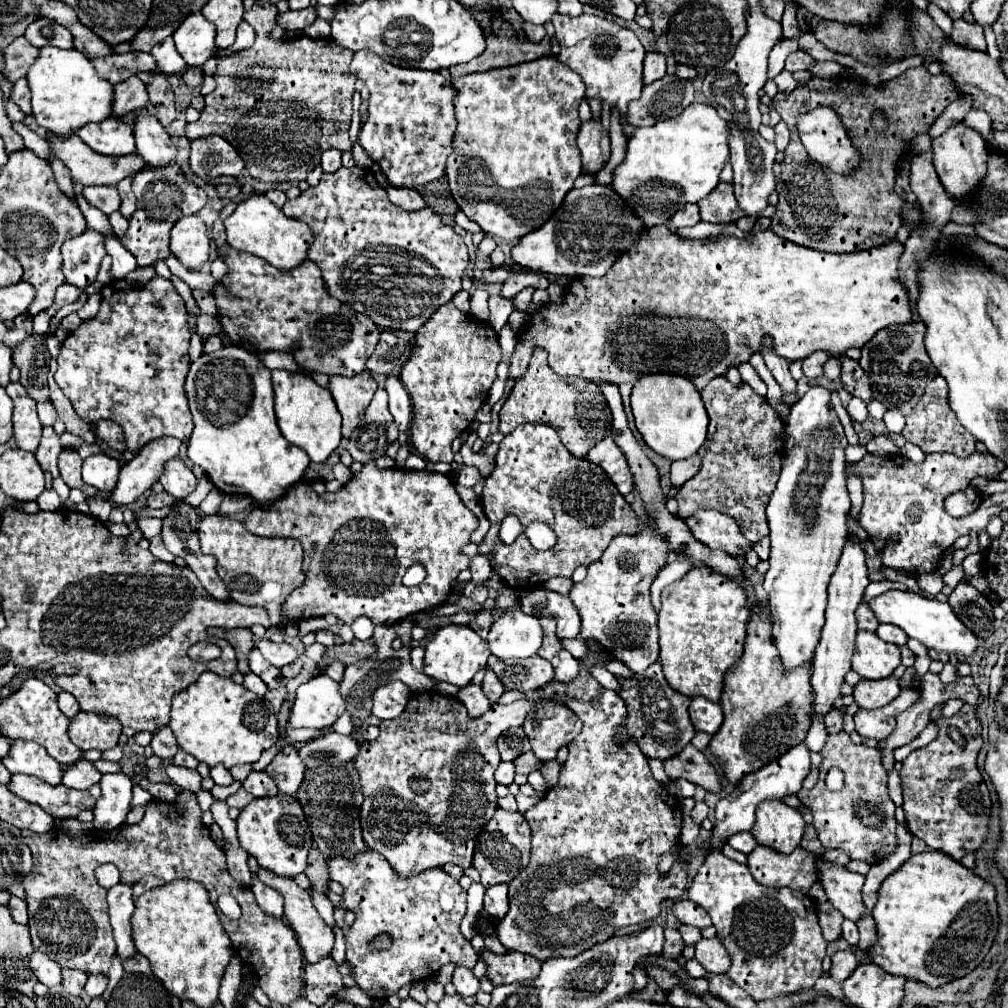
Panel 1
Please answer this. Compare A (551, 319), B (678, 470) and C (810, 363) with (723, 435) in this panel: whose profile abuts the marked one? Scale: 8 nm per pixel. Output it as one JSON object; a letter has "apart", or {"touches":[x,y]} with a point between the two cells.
{"A":{"touches":[711,379]},"B":{"touches":[697,472]},"C":"apart"}

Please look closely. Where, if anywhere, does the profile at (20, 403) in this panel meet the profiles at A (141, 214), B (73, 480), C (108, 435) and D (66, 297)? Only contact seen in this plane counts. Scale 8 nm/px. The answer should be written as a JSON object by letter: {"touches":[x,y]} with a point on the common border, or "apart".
{"A":"apart","B":"apart","C":"apart","D":"apart"}

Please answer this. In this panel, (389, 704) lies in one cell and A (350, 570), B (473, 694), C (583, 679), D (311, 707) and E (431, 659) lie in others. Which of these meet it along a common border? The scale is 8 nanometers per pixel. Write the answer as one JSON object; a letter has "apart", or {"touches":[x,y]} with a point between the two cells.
{"A":"apart","B":"apart","C":{"touches":[403,710]},"D":"apart","E":"apart"}

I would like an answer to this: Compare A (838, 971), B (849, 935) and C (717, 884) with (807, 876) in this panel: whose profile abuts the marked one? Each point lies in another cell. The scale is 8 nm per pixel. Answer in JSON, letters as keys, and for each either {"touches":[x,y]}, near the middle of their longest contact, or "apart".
{"A":"apart","B":"apart","C":{"touches":[772,887]}}

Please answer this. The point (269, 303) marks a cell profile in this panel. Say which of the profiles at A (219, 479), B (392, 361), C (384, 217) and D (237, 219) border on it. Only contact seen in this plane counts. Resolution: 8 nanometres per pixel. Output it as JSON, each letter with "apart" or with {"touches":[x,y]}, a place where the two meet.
{"A":{"touches":[245,349]},"B":{"touches":[374,349]},"C":{"touches":[324,281]},"D":{"touches":[264,259]}}

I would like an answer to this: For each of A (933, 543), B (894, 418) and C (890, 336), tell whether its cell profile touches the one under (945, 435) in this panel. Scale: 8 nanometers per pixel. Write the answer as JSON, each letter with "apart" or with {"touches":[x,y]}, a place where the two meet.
{"A":{"touches":[952,454]},"B":{"touches":[904,425]},"C":{"touches":[921,396]}}

